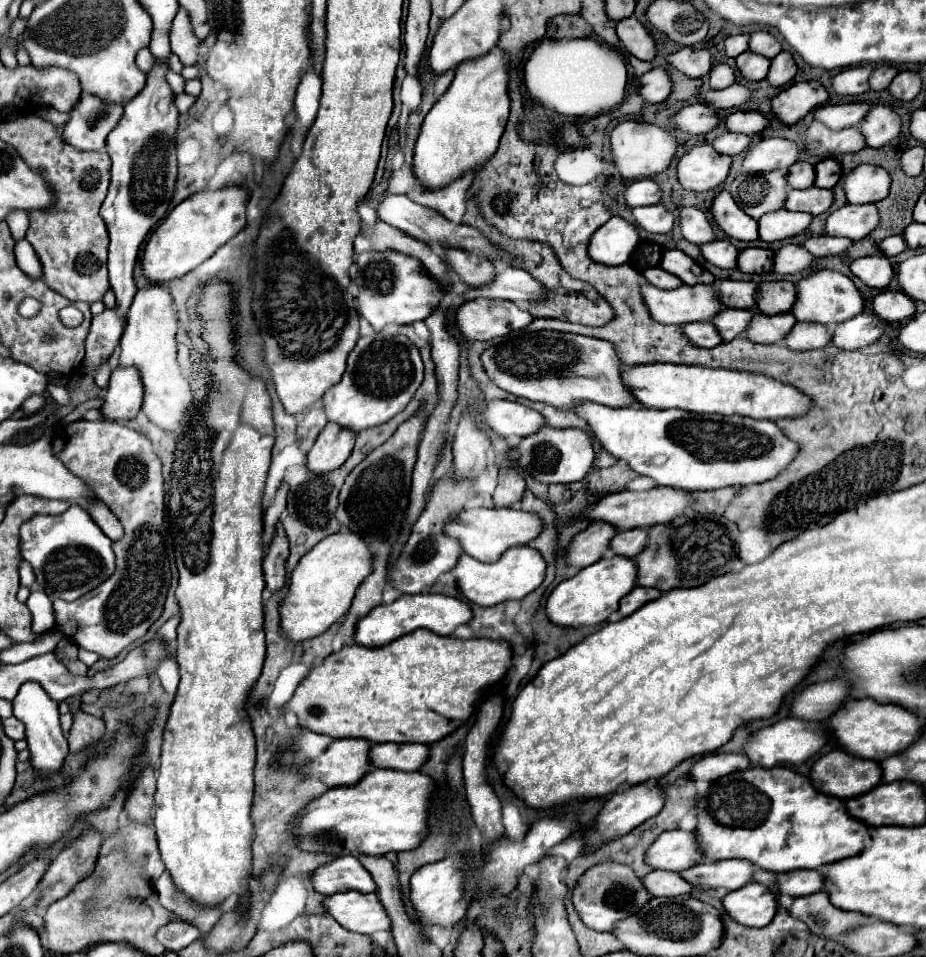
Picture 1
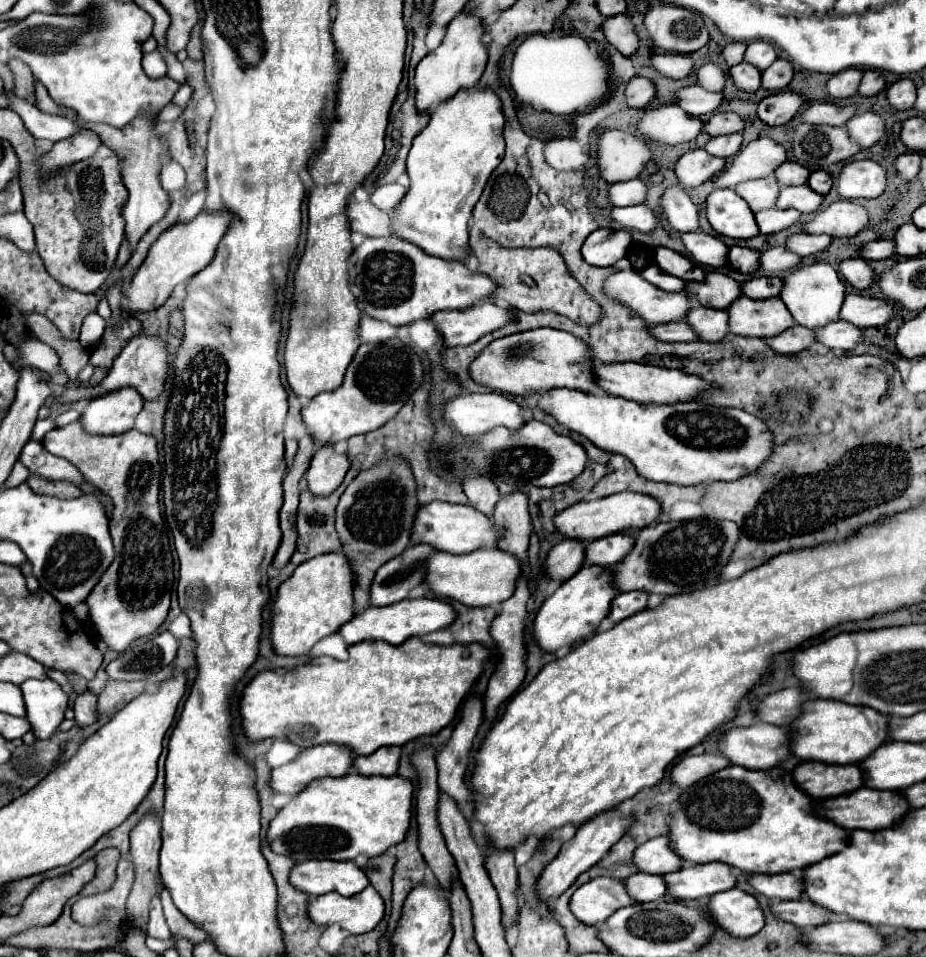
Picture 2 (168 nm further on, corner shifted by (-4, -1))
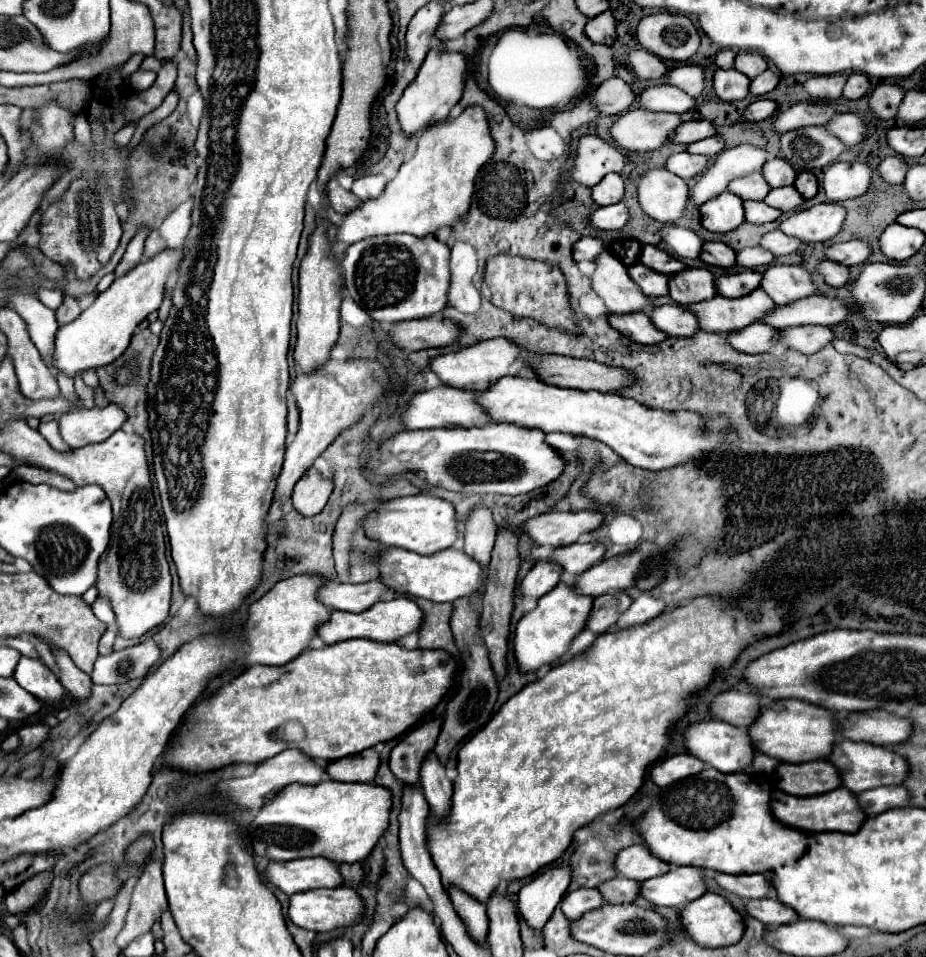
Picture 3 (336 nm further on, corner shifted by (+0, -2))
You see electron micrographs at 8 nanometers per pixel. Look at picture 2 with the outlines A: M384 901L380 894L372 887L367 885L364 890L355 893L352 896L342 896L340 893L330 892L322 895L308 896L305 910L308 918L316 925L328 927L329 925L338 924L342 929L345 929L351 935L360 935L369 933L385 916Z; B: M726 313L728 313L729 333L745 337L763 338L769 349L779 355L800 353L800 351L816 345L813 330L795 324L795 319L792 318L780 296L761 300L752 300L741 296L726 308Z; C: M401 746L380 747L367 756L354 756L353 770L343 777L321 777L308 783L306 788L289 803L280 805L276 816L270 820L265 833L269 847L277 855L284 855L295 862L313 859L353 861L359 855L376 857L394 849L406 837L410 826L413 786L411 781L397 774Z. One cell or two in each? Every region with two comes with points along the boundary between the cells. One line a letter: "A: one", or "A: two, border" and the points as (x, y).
A: one
B: two, border (795, 324), (779, 332), (764, 339)
C: two, border (352, 771), (363, 775), (379, 774), (389, 776), (396, 774)

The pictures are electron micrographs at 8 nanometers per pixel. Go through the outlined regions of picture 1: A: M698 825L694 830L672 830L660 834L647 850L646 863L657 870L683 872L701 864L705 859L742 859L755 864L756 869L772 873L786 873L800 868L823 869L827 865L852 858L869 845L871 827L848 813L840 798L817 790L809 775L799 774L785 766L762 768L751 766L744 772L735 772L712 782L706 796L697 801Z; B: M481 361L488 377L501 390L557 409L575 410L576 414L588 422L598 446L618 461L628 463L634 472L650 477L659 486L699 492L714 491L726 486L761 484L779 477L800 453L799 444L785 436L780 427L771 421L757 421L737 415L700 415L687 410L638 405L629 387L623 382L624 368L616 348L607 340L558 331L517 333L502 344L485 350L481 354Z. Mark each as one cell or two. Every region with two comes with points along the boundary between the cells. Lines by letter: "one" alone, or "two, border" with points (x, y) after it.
A: two, border (695, 831), (699, 848), (706, 858)
B: two, border (636, 404), (624, 407), (609, 407), (601, 403), (586, 401), (581, 402), (573, 409)

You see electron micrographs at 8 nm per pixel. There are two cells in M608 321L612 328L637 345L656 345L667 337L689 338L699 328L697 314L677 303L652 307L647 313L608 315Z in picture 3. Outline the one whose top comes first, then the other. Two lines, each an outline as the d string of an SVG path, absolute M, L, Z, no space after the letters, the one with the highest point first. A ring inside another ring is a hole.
M677 303L652 307L650 319L667 337L689 338L699 328L697 314L688 307L678 306Z
M633 312L628 315L608 315L608 321L617 332L632 340L637 345L656 345L664 342L667 335L658 330L652 319L650 312Z

